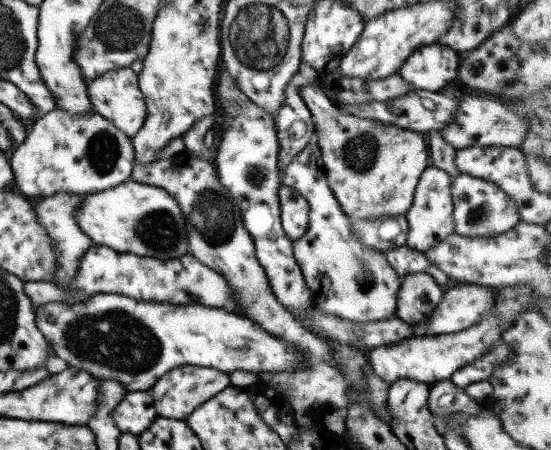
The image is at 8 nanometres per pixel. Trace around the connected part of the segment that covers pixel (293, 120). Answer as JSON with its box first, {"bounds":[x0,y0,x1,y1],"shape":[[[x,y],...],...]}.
{"bounds":[275,78,315,175],"shape":[[[293,78],[286,85],[284,103],[276,111],[275,123],[278,143],[278,171],[284,175],[284,169],[304,147],[314,140],[315,126],[310,109],[298,93],[301,79]]]}

